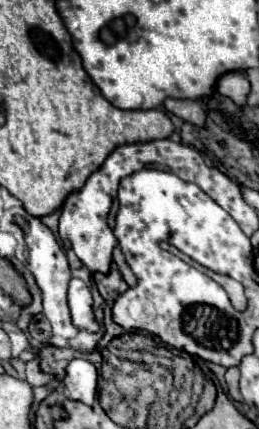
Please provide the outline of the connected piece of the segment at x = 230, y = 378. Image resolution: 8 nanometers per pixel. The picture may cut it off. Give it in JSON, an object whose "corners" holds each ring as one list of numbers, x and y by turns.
{"corners":[[229,367,229,369,227,369,227,375,225,375,225,381,227,381,227,387,229,387,231,397,233,397,235,401,241,401,241,403,243,403,243,397,241,397,241,393,239,393,239,377,241,377,239,367]]}

